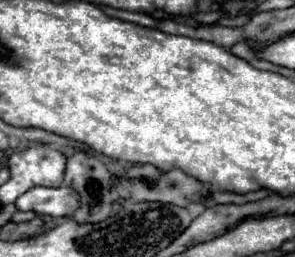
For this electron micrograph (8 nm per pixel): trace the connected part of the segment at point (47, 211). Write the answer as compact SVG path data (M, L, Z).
M34 187L16 199L18 211L34 211L50 217L70 217L78 209L78 193L70 187Z

